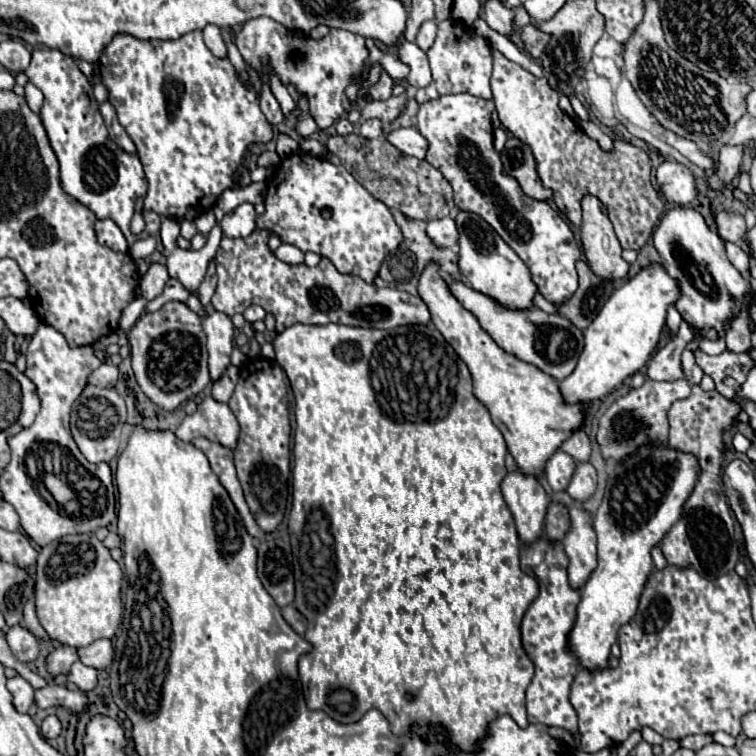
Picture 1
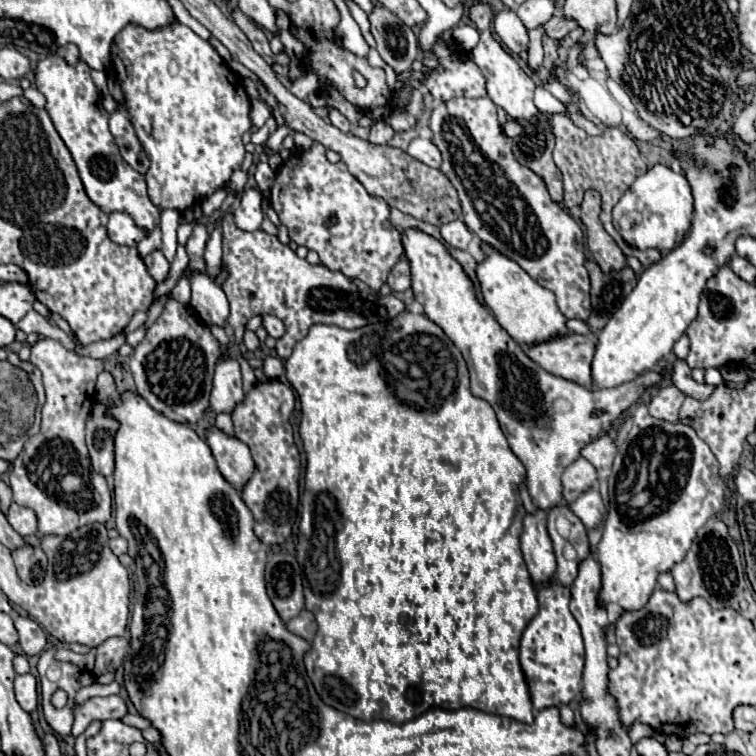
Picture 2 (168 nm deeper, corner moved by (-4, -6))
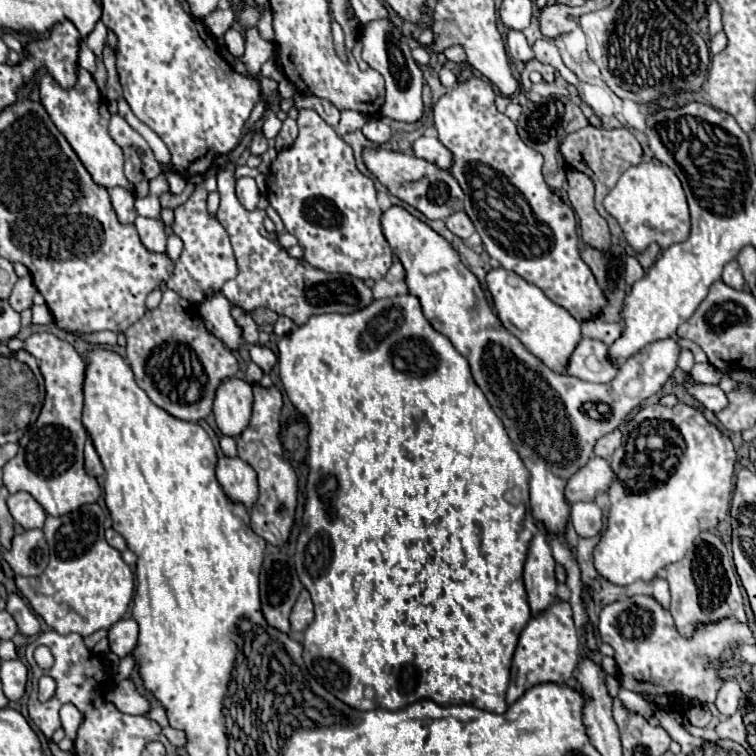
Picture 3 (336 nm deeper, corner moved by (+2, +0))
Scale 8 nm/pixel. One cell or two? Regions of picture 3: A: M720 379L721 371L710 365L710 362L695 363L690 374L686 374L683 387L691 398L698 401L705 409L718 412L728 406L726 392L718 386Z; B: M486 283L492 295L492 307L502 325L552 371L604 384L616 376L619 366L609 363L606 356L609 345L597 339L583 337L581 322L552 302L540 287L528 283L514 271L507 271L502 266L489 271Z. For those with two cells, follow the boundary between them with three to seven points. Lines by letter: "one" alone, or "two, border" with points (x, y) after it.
A: two, border (689, 376), (700, 382), (717, 384)
B: two, border (582, 336), (569, 354), (567, 363), (564, 366), (565, 373)

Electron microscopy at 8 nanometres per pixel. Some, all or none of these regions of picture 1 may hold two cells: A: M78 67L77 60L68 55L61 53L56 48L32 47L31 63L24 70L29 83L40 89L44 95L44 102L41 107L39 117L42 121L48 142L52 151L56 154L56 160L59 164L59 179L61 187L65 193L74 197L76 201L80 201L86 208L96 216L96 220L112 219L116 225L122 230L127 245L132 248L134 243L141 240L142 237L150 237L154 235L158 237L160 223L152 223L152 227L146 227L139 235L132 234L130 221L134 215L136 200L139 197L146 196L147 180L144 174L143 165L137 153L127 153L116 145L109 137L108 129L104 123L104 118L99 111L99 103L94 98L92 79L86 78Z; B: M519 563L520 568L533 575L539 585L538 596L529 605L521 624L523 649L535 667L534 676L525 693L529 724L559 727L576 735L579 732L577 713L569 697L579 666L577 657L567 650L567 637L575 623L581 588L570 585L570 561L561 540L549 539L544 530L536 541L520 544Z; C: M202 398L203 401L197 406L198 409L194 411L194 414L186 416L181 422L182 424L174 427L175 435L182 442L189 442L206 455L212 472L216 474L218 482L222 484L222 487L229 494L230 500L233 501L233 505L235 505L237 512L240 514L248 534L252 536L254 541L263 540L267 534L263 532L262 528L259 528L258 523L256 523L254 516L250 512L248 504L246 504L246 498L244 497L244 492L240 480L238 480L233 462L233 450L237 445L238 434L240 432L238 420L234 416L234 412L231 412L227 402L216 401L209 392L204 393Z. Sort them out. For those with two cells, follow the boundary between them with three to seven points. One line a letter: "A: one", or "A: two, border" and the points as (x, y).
A: one
B: one
C: two, border (188, 441), (195, 436), (206, 436), (232, 450)

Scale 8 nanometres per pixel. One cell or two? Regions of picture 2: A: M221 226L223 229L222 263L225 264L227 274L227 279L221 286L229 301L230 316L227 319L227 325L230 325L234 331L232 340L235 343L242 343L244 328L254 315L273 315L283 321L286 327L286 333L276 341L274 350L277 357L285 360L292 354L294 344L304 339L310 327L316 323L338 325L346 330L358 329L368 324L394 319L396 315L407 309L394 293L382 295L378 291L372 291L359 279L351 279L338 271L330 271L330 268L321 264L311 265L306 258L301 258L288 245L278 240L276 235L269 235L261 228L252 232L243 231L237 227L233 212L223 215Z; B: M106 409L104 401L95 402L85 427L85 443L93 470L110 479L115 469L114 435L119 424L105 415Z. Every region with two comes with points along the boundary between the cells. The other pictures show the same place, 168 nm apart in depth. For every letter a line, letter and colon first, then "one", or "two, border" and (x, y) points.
A: one
B: one

